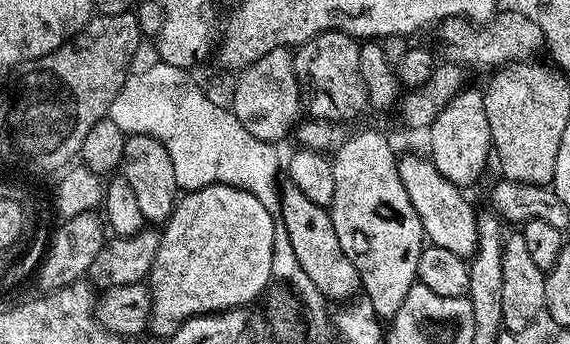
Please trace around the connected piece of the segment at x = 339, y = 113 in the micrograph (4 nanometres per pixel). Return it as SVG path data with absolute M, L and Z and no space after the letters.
M321 32L297 49L294 69L298 79L298 89L302 95L305 115L312 120L328 120L341 125L342 120L354 120L362 111L367 111L366 83L364 74L360 74L360 44L347 32Z

